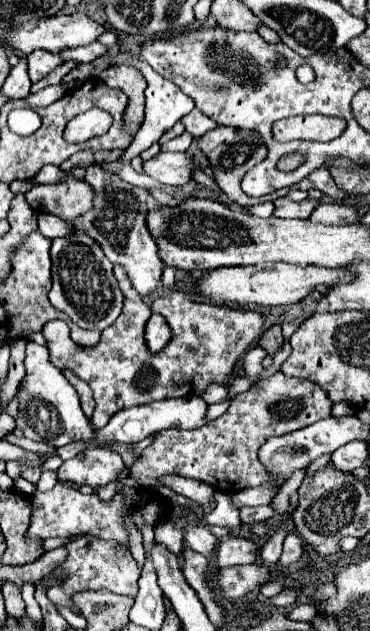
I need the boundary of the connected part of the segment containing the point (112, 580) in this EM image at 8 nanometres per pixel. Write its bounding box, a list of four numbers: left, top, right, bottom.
[47,535,141,615]

